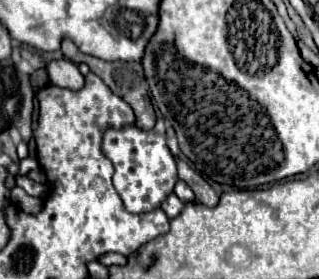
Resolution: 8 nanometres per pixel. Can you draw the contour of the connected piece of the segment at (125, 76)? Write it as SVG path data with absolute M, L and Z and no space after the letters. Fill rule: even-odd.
M69 39L63 41L61 47L63 55L73 61L73 63L87 63L89 69L103 79L103 83L123 101L127 101L133 107L135 113L135 125L139 129L151 129L155 125L155 111L147 109L147 83L143 77L141 83L141 63L133 63L133 61L103 61L97 59L93 55L85 55L81 53L75 43L71 43Z

